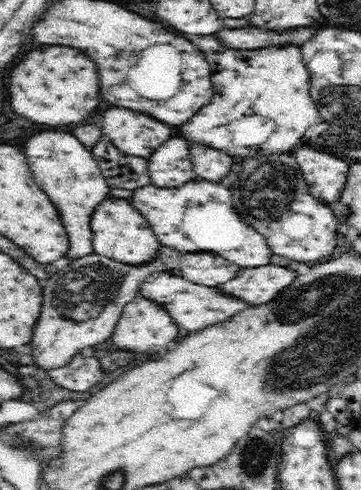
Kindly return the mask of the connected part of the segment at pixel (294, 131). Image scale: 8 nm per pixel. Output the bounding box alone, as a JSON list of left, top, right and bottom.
[176,33,316,159]

